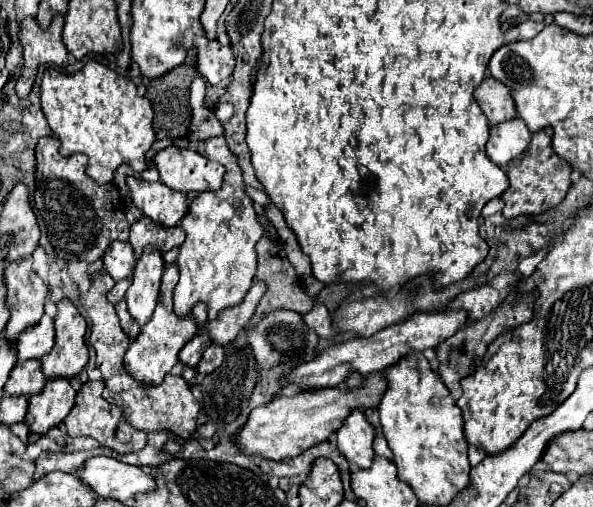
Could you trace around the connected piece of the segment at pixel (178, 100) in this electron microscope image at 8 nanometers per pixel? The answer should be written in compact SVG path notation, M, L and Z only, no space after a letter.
M189 49L187 59L185 59L183 65L175 67L173 71L169 71L169 75L163 75L161 79L153 79L147 85L145 97L151 101L151 105L155 109L153 129L157 133L157 139L165 139L165 137L179 139L179 137L189 135L189 125L191 125L191 117L193 117L191 105L189 105L189 85L191 85L191 79L197 75L195 61L197 61L197 51Z

